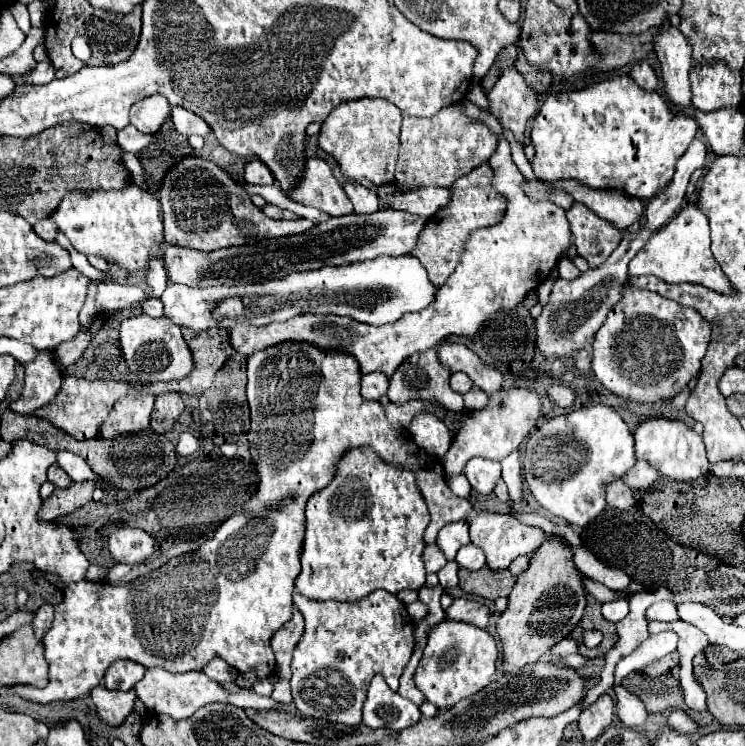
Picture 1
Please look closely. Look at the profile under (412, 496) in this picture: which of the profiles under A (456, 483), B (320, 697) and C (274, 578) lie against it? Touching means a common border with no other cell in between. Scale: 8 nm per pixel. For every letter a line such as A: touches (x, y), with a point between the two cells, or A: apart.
A: apart
B: touches (344, 601)
C: touches (329, 485)

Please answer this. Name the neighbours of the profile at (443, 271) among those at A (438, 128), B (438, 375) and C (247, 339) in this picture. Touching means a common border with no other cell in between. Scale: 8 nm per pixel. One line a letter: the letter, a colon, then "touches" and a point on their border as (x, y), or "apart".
A: touches (467, 172)
B: apart
C: touches (480, 227)

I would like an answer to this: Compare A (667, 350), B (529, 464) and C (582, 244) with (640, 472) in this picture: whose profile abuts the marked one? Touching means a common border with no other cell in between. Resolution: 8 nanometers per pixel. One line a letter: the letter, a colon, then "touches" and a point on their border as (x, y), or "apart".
A: apart
B: touches (629, 468)
C: apart

